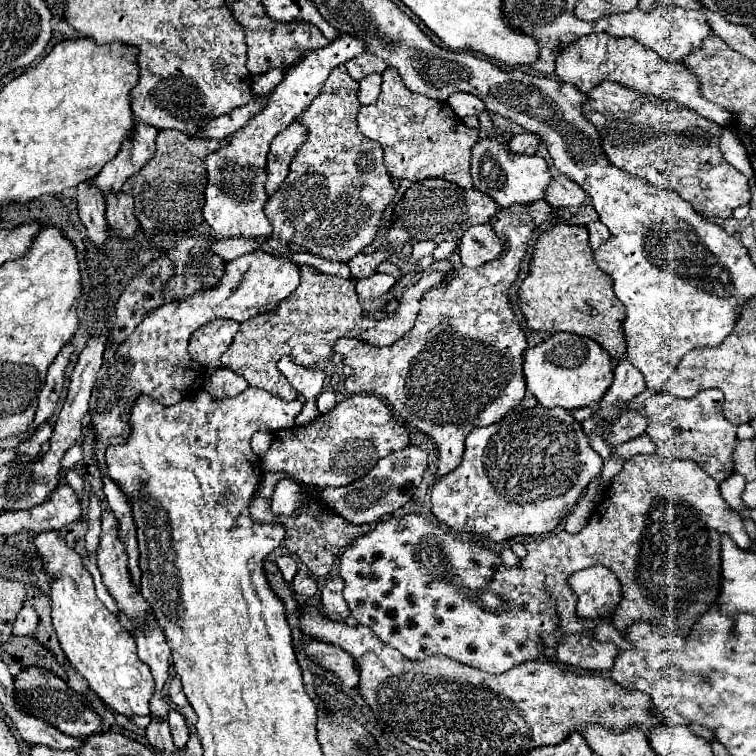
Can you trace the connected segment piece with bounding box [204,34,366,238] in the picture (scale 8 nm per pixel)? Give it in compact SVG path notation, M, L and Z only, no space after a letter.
M348 34L338 36L334 42L330 42L326 48L320 48L318 52L308 52L304 60L294 64L294 68L284 70L284 80L266 96L268 106L242 130L230 136L230 148L220 148L206 158L208 186L204 220L218 238L268 238L272 234L272 224L264 214L264 204L268 202L264 180L270 142L276 138L278 132L296 122L300 112L304 112L306 106L318 96L322 84L336 64L346 64L346 60L352 60L362 52L366 52L364 42Z

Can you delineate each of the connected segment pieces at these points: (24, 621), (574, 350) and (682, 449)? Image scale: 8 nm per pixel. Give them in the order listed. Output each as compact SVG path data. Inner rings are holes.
M24 606L16 616L16 622L12 626L12 634L14 636L28 636L36 626L38 626L38 614L34 612L34 608Z
M552 334L546 342L526 350L526 388L546 408L584 408L596 406L610 388L612 360L594 340L576 334Z
M662 390L644 400L640 412L648 420L646 434L656 444L656 454L694 460L716 482L734 474L734 464L730 464L730 460L736 444L736 426L724 418L722 402L724 394L718 390L706 390L694 398L678 398L672 392Z

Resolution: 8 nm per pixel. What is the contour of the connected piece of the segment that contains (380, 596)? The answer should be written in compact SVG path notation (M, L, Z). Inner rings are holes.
M406 514L402 518L388 518L388 520L382 520L376 524L374 530L370 530L368 534L360 536L358 540L354 540L354 544L350 544L342 558L340 558L340 576L344 578L346 582L346 588L344 588L344 598L352 610L352 616L356 618L358 624L364 624L368 628L374 630L374 634L388 646L400 650L406 658L426 658L426 656L436 656L436 654L444 654L460 664L466 664L466 666L472 666L472 668L478 668L478 670L484 670L484 672L490 672L490 674L502 674L518 664L524 664L528 660L538 660L542 658L542 648L546 646L542 642L542 634L552 634L558 626L558 614L556 614L556 600L550 598L550 594L546 592L546 586L544 586L544 572L534 572L534 570L524 570L524 568L516 568L516 570L508 570L502 566L502 560L500 556L496 556L492 550L486 550L482 546L478 546L476 542L468 542L468 540L462 540L458 534L454 532L448 532L444 530L442 526L430 522L428 518L424 516L418 516L418 514Z

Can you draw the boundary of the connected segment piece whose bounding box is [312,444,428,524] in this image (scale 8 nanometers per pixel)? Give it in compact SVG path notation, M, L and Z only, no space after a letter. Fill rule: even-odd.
M408 444L404 450L392 452L386 458L382 458L366 478L360 478L352 482L350 486L342 488L312 488L314 496L318 496L324 504L328 504L334 512L338 512L342 518L354 522L354 524L372 524L380 520L386 514L392 514L406 506L416 486L422 482L422 474L428 466L428 452Z

